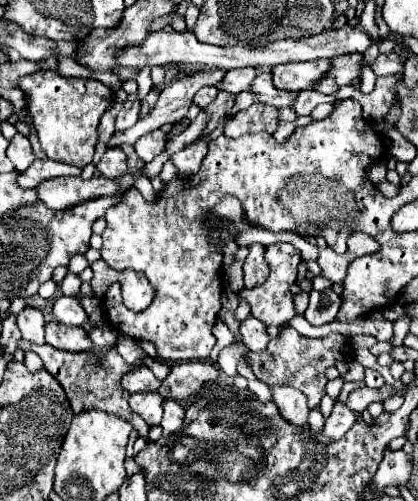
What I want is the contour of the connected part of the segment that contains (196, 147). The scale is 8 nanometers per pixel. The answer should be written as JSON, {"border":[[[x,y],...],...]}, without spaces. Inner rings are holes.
{"border":[[[203,138],[199,142],[193,142],[193,144],[185,146],[181,152],[171,156],[171,162],[177,166],[181,178],[189,178],[199,170],[201,160],[205,158],[205,152],[207,152],[207,142],[209,140]]]}

